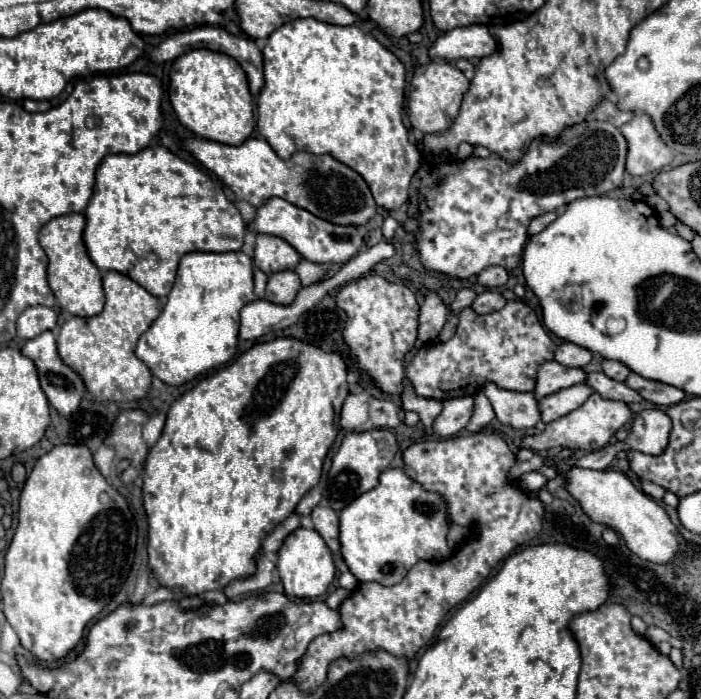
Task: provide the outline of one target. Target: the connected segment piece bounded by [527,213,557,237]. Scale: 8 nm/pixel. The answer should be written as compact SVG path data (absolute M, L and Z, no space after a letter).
M545 213L545 215L535 217L535 219L531 221L529 229L527 229L527 235L529 235L529 237L531 237L531 235L537 235L537 233L539 233L539 231L543 231L549 223L553 223L553 221L555 221L555 217L557 217L557 213Z

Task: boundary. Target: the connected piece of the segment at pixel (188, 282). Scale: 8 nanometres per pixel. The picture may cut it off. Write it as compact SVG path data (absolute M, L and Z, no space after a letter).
M193 251L181 257L177 269L177 281L167 297L167 303L155 323L141 335L135 355L151 369L155 377L165 381L167 385L183 385L203 375L205 371L229 363L237 351L239 337L239 311L247 303L255 301L253 291L253 259L243 251L231 253L205 253Z

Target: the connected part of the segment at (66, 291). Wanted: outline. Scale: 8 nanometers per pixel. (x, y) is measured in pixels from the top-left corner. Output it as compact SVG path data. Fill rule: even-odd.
M79 213L55 217L41 227L39 243L49 257L47 281L61 309L77 317L93 317L103 311L105 295L101 287L101 271L93 265L83 245L83 227L85 227L85 217Z

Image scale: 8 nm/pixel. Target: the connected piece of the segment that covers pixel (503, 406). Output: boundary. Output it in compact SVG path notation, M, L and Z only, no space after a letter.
M487 383L483 387L483 393L491 401L499 423L525 431L525 429L535 427L535 423L539 421L537 399L531 393L505 391L493 383Z

